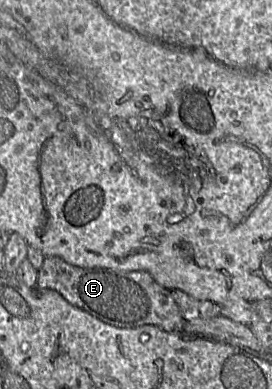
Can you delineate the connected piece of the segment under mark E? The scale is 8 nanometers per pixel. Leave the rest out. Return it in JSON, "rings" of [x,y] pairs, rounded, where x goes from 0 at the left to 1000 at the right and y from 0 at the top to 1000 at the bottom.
{"rings":[[[188,658],[140,694],[136,740],[199,746],[261,784],[434,843],[563,835],[614,853],[673,853],[676,817],[632,748],[581,730],[540,697],[305,689]]]}

